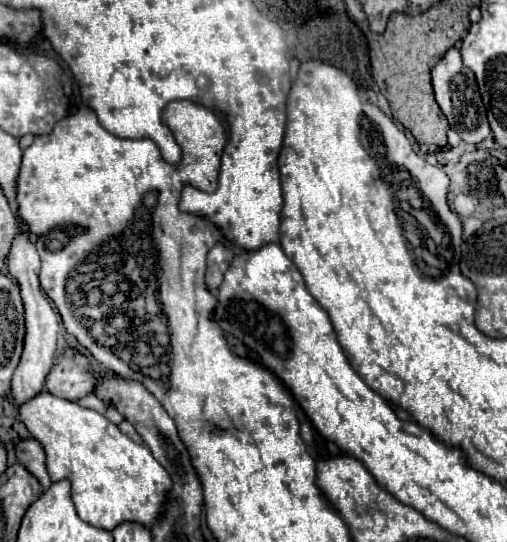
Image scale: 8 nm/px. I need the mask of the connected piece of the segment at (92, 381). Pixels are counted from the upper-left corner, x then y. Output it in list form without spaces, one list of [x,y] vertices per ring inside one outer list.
[[[65,346],[65,350],[55,358],[55,364],[45,380],[45,388],[51,394],[69,400],[85,398],[95,392],[97,384],[99,378],[89,368],[89,358],[71,346]]]

